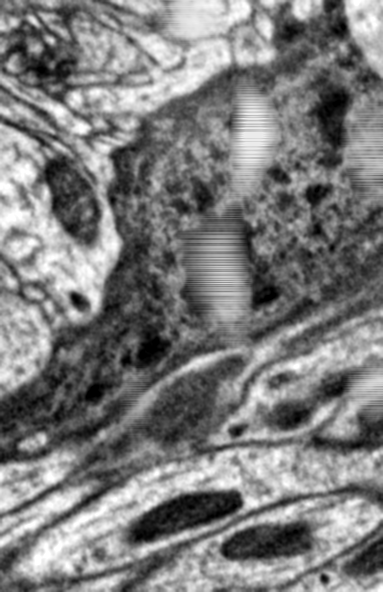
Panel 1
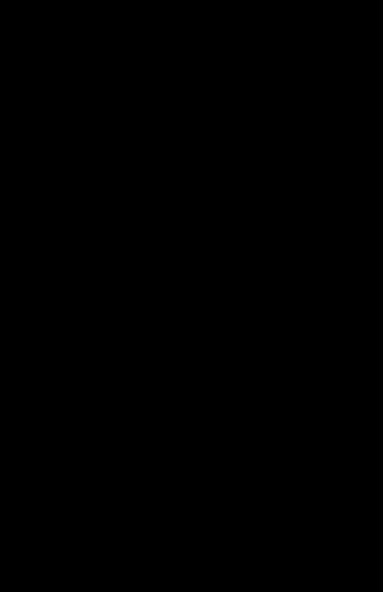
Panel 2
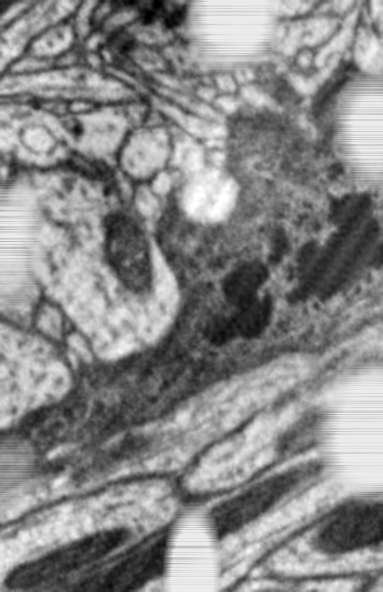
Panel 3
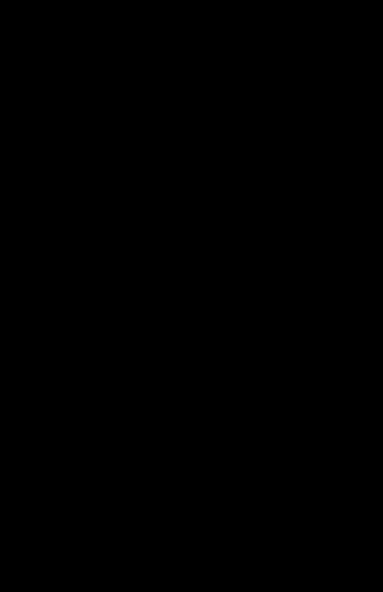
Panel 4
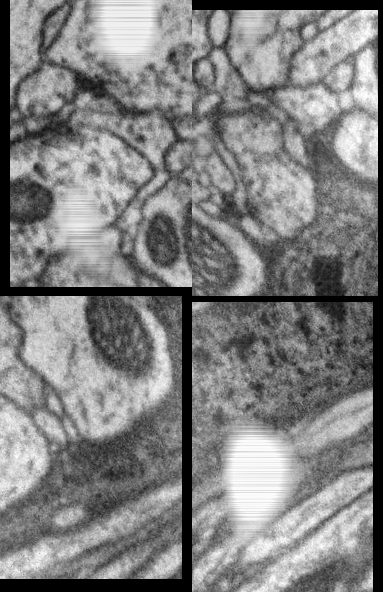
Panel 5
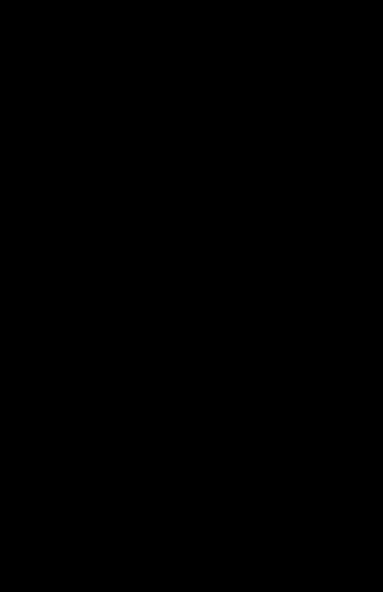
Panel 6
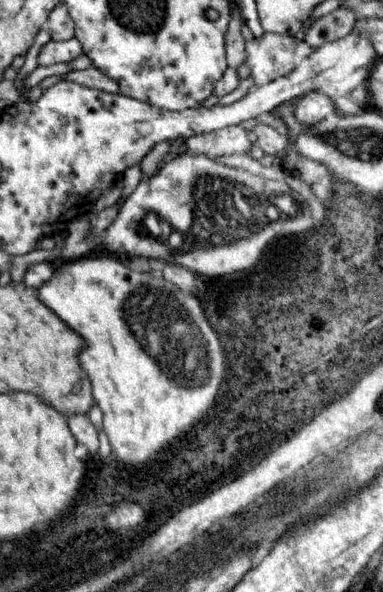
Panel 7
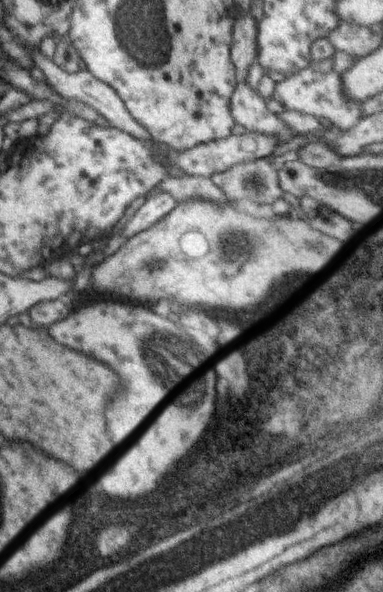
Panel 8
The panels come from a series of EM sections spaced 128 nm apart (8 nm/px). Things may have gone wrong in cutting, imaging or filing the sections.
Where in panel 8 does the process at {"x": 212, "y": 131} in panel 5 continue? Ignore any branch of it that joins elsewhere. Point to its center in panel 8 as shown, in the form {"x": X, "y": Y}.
{"x": 321, "y": 94}

